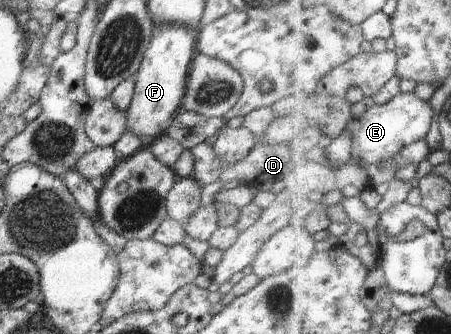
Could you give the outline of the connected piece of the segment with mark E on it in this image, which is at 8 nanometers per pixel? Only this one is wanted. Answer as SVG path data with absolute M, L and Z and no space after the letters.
M399 93L387 104L375 104L360 116L352 118L348 129L352 134L352 149L357 166L368 171L371 187L395 180L395 170L388 162L406 146L427 138L431 124L435 122L435 112L429 100L421 100L413 93Z

